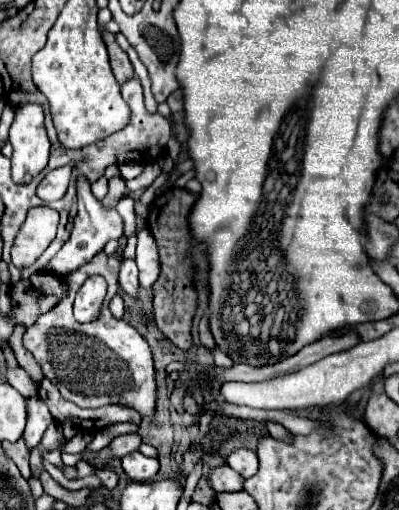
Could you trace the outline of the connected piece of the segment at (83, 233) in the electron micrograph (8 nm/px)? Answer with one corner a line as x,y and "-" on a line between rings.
81,177
77,181
77,197
79,197
79,213
75,217
75,229
69,237
69,241
59,249
59,253
47,263
45,271
63,277
69,271
75,271
75,267
85,265
87,261
91,261
91,257
95,257
95,253
103,251
105,243
109,239
119,239
123,235
123,219
115,209
105,209
101,205
101,201
97,201
91,193
91,185
85,177

